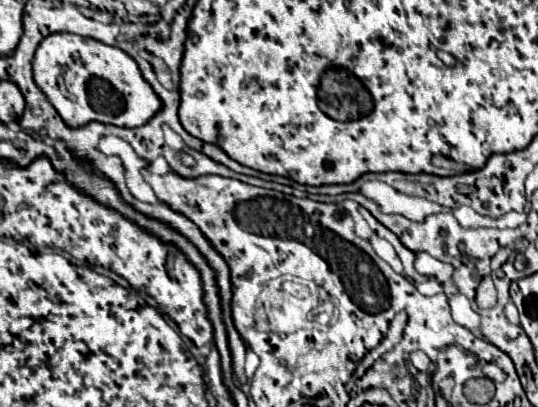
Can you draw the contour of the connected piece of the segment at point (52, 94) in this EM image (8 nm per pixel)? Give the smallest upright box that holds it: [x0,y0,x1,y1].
[34,32,162,128]

